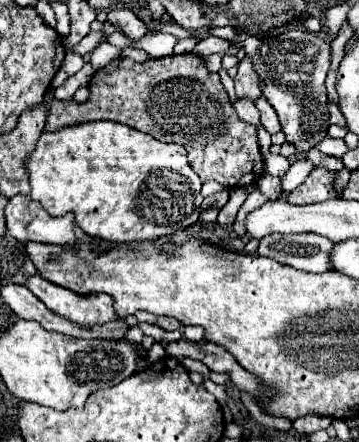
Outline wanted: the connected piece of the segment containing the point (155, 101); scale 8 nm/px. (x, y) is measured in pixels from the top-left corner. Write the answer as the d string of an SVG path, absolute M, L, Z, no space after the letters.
M194 54L150 58L142 64L116 58L92 76L88 88L90 98L86 104L54 100L44 130L56 132L84 122L112 120L152 134L160 142L182 144L192 170L202 182L216 180L228 188L242 188L254 184L264 172L256 128L234 114L220 74L208 72L204 60Z

